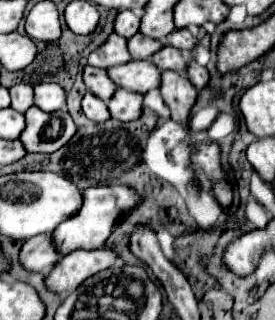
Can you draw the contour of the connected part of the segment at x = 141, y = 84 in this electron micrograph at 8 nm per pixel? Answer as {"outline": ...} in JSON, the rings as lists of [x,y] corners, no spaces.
{"outline":[[[130,61],[128,65],[108,69],[108,75],[122,89],[134,93],[148,93],[150,89],[160,87],[162,71],[152,61]]]}

